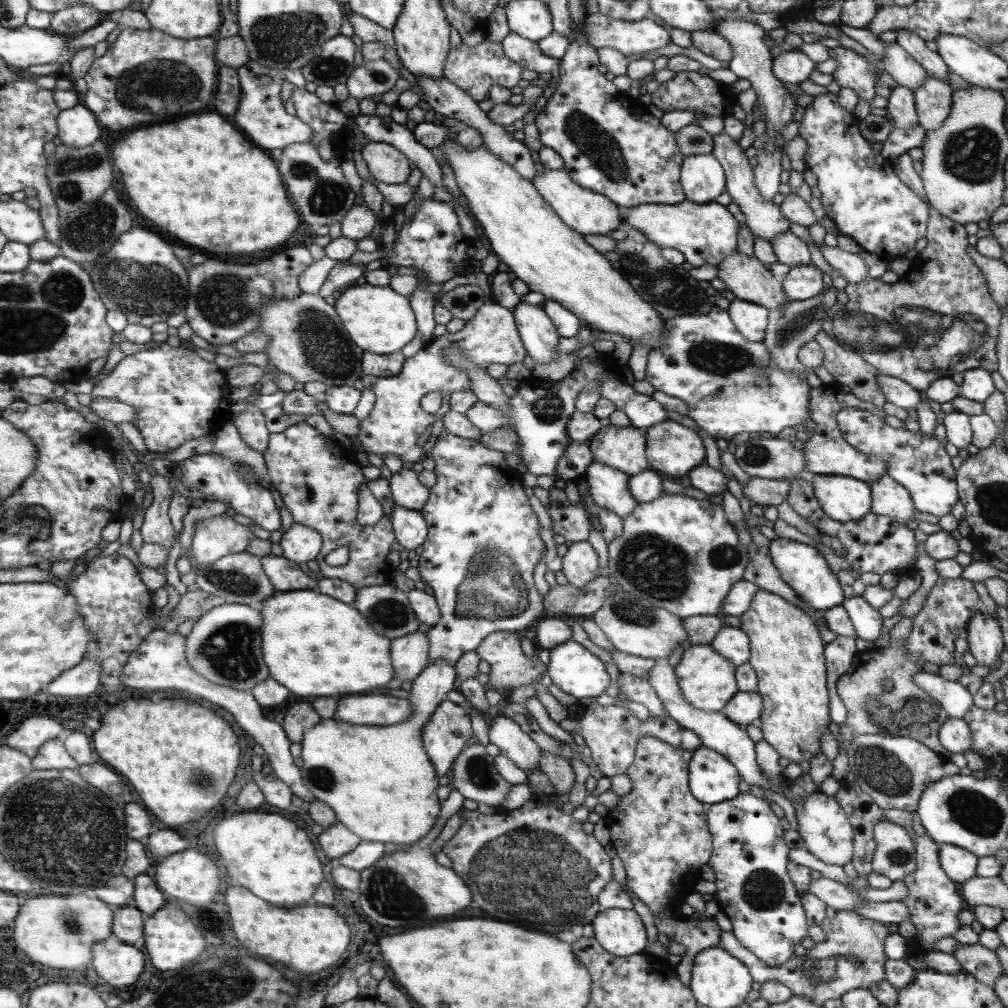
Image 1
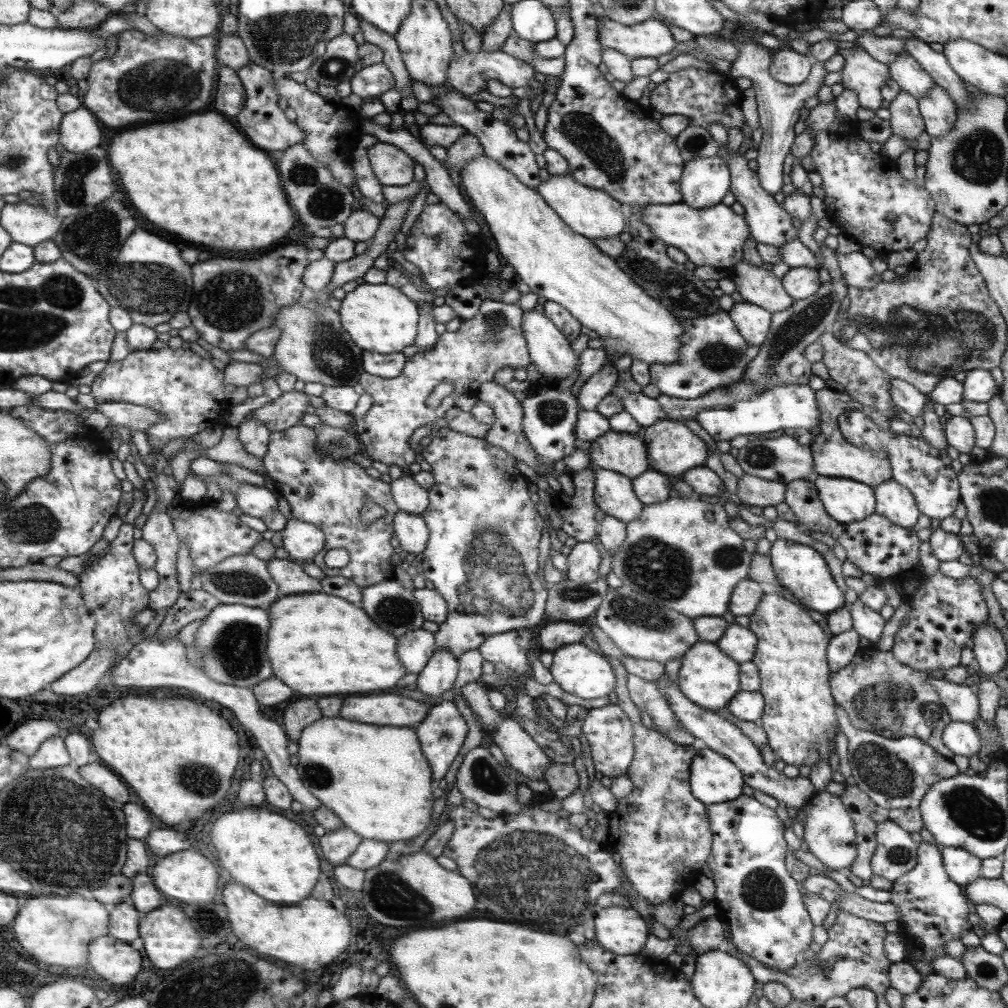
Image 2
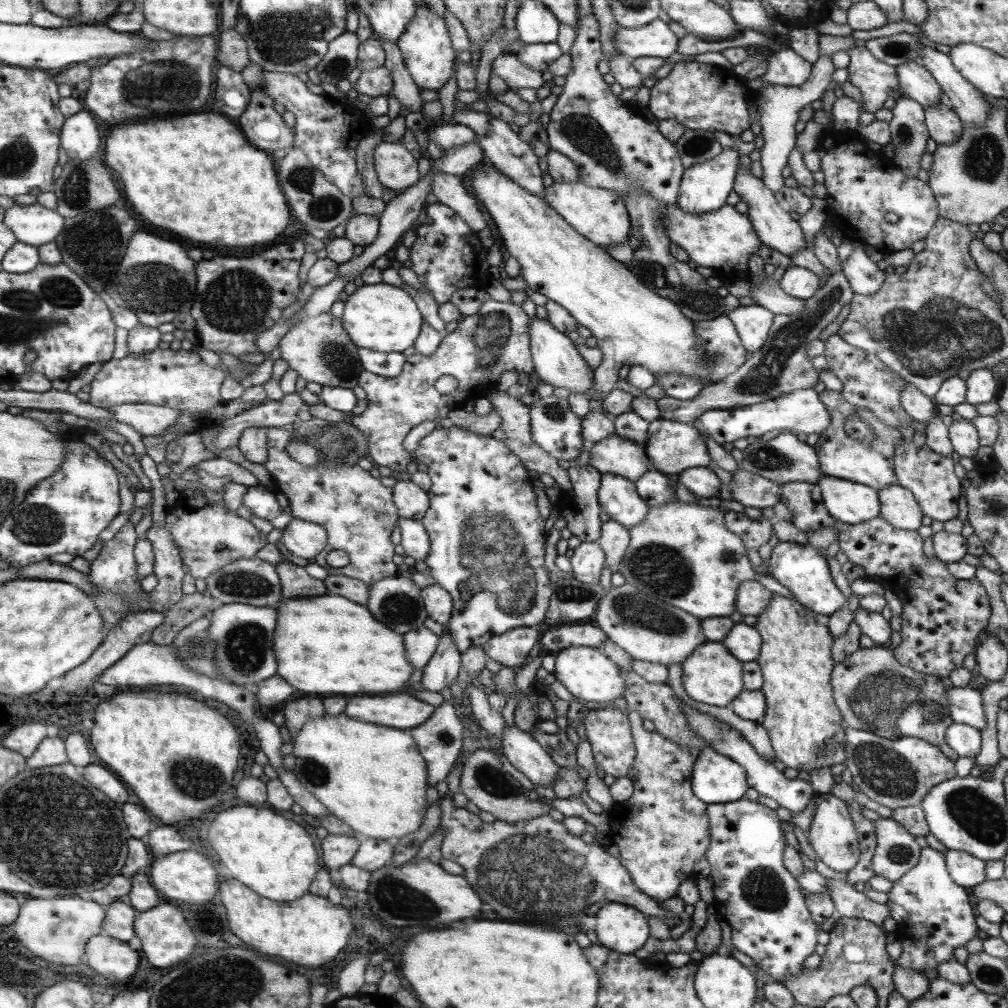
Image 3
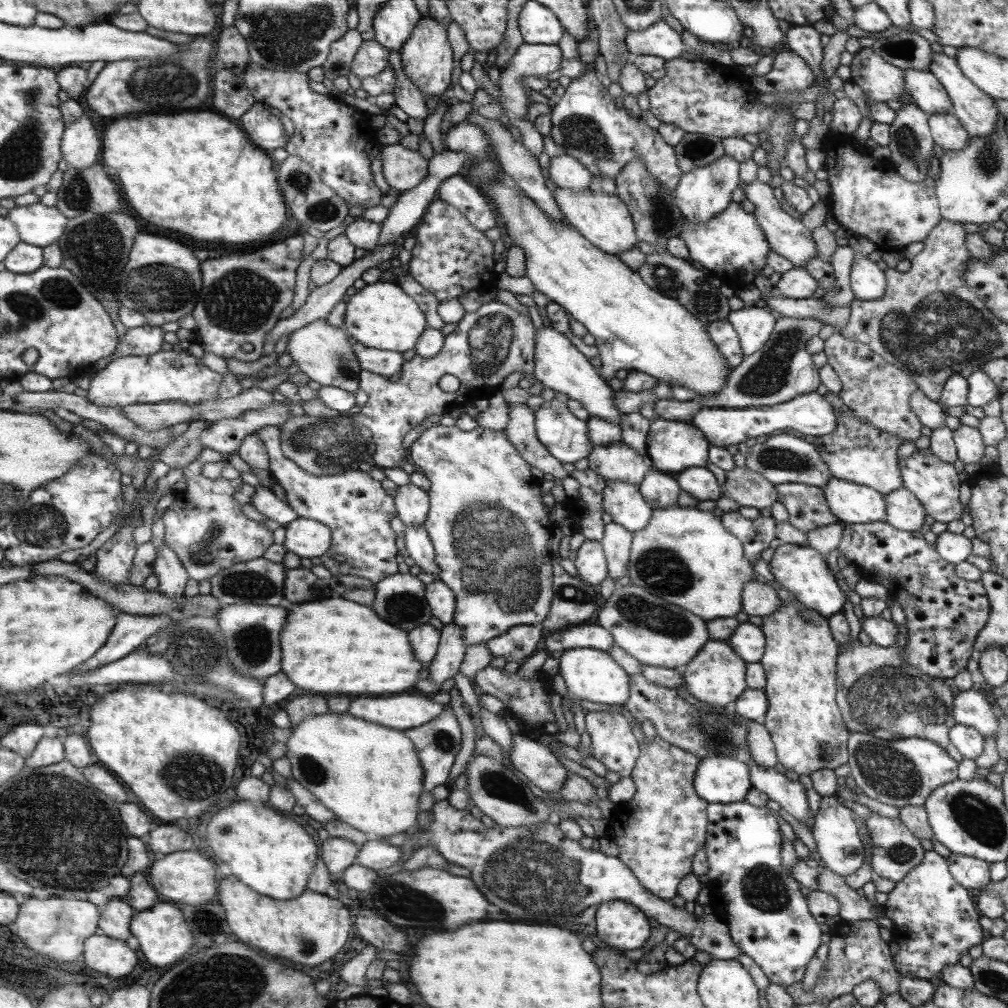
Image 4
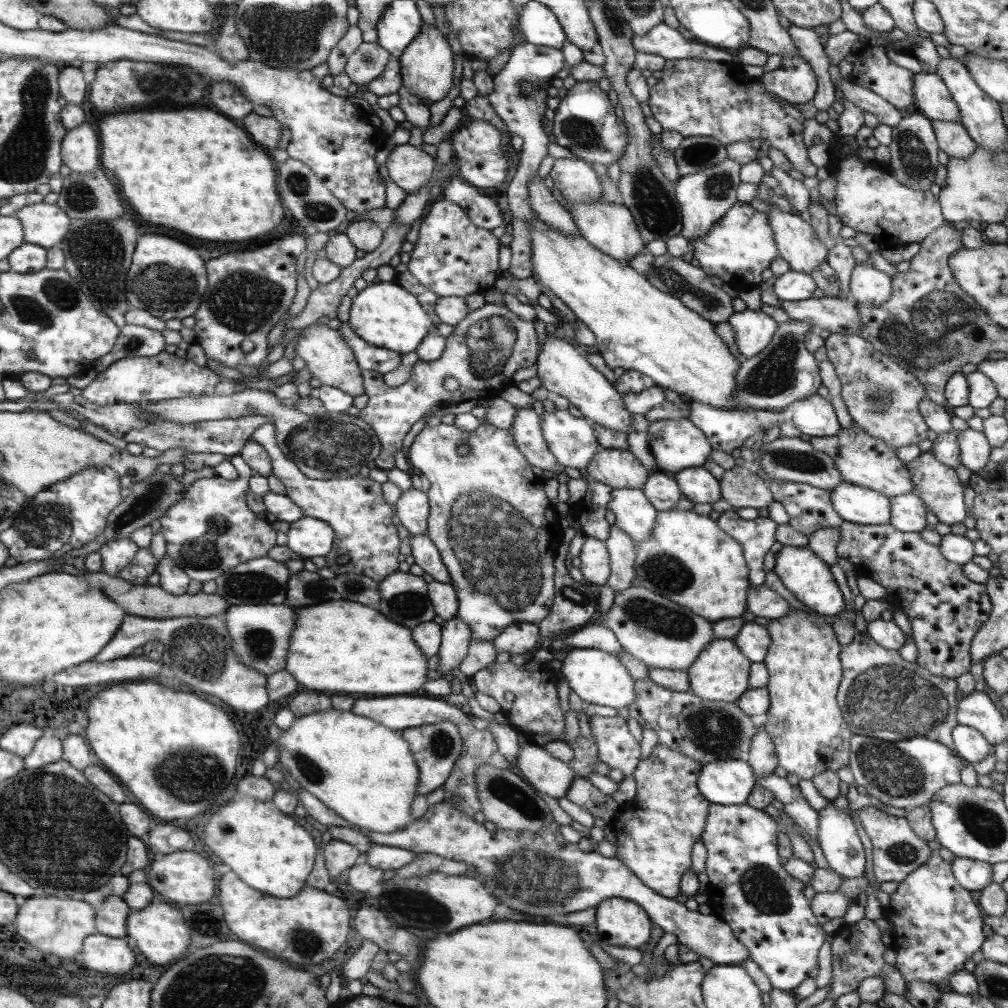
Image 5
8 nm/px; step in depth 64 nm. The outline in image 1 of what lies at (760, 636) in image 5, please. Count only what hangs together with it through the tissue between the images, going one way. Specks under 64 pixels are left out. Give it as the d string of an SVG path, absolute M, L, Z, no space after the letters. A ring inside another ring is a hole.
M723 625L708 644L735 666L747 662L750 655L750 640L739 627Z

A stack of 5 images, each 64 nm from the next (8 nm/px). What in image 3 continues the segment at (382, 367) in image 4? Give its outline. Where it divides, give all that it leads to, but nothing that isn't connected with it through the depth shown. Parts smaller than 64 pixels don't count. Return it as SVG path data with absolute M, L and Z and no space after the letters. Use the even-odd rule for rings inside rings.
M357 348L363 370L377 376L395 377L403 370L405 356L400 352L377 352Z

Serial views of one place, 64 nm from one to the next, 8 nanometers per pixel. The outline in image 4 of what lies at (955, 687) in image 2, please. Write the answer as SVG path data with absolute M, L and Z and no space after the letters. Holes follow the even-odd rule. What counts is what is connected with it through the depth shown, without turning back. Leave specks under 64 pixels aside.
M978 690L957 692L954 700L956 724L975 729L983 738L997 738L1000 720L992 710L987 696Z

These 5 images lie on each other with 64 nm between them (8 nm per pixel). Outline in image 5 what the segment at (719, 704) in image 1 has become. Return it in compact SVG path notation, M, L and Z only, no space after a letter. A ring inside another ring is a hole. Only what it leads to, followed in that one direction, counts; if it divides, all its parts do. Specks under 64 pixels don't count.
M714 638L704 647L698 658L685 670L689 681L689 692L699 696L701 701L736 703L748 691L749 668L752 662L740 651L735 641Z

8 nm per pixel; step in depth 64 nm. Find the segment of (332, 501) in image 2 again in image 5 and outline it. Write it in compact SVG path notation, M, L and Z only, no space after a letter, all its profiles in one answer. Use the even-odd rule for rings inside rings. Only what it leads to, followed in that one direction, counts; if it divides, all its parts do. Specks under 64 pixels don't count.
M267 422L258 426L249 439L258 442L267 451L272 475L281 481L285 487L284 495L289 497L293 504L299 505L303 516L316 517L332 527L335 540L331 550L324 556L324 566L335 575L343 576L345 572L352 572L377 583L397 572L399 538L395 526L389 520L394 510L383 498L380 484L359 474L331 480L305 476L305 472L301 472L301 464L297 464L297 460L289 460L289 456L281 452L276 431L271 422ZM338 556L347 556L346 565L337 563Z

